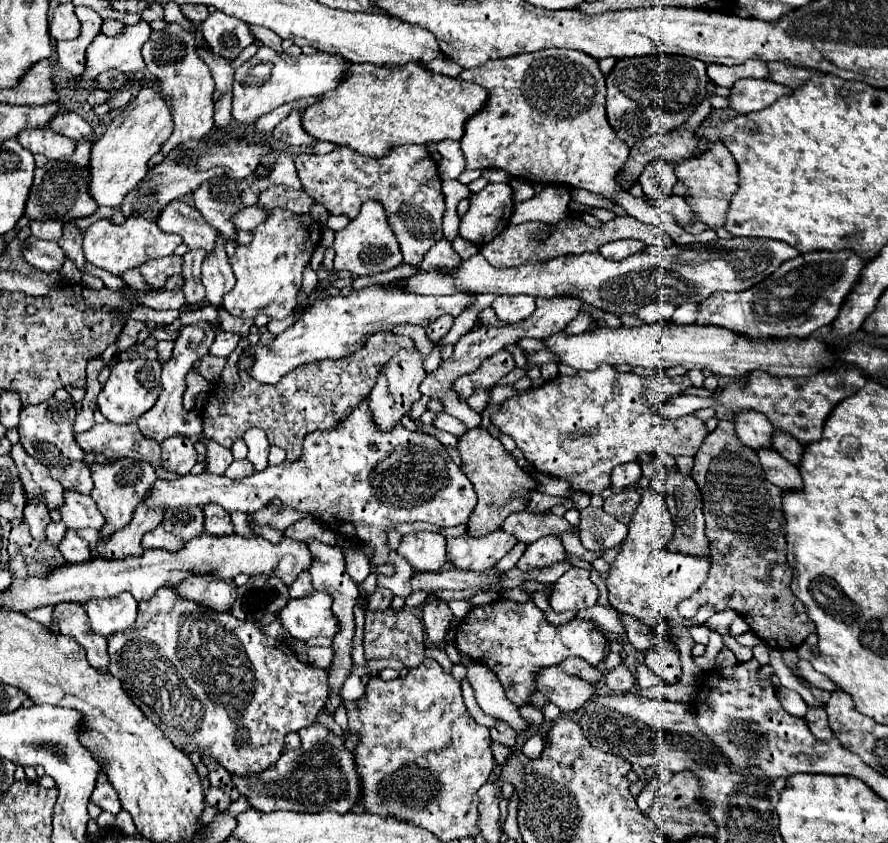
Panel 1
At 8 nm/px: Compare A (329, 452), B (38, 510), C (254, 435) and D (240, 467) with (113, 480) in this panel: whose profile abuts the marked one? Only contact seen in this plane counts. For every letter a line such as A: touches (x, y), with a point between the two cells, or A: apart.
A: touches (149, 489)
B: apart
C: apart
D: apart

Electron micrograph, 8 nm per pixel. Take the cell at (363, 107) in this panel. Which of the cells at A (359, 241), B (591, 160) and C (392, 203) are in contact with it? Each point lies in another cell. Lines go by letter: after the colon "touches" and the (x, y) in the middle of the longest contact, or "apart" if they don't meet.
A: apart
B: touches (476, 112)
C: touches (382, 156)

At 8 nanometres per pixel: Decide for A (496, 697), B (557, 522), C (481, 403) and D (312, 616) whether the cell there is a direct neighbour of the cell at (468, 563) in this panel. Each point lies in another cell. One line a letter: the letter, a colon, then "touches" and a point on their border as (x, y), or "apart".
A: apart
B: touches (510, 533)
C: apart
D: apart

